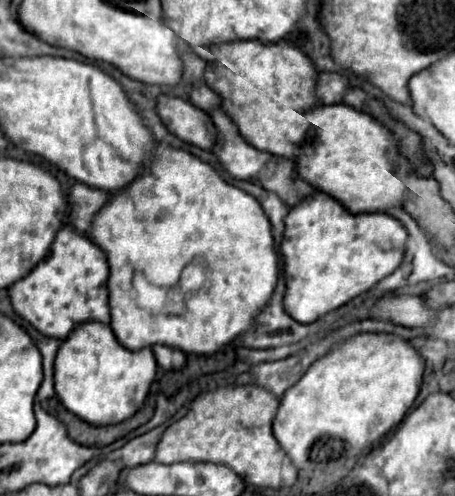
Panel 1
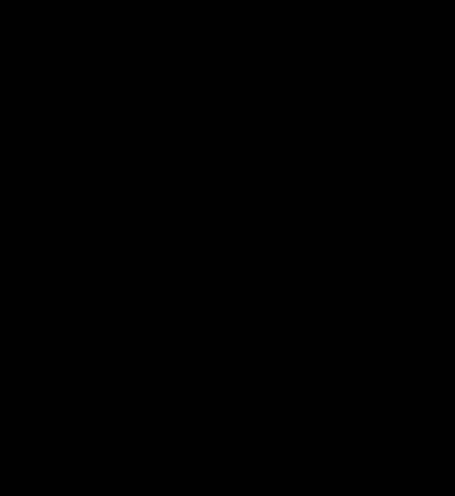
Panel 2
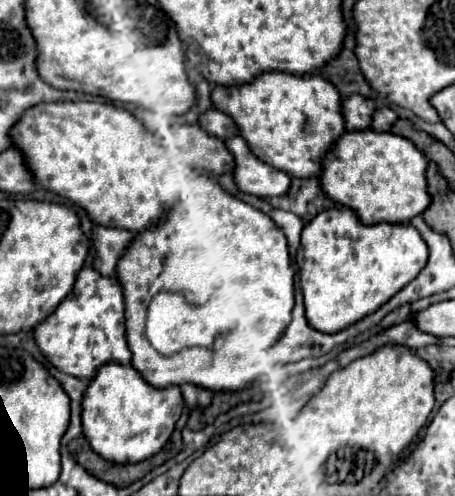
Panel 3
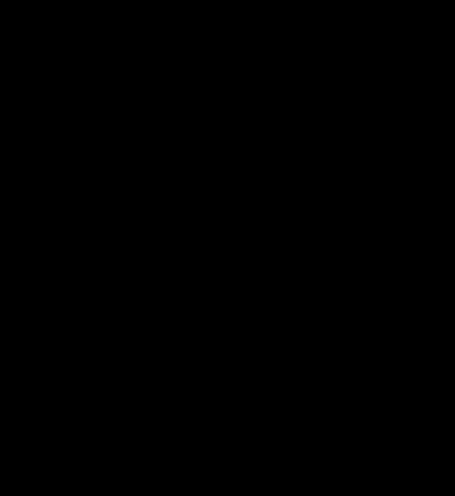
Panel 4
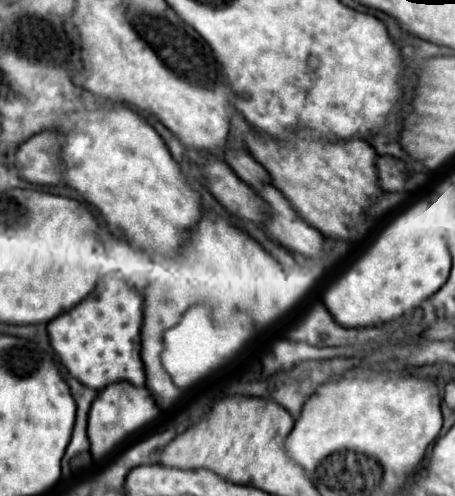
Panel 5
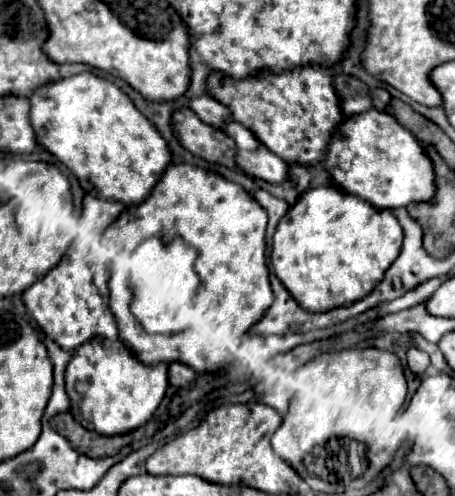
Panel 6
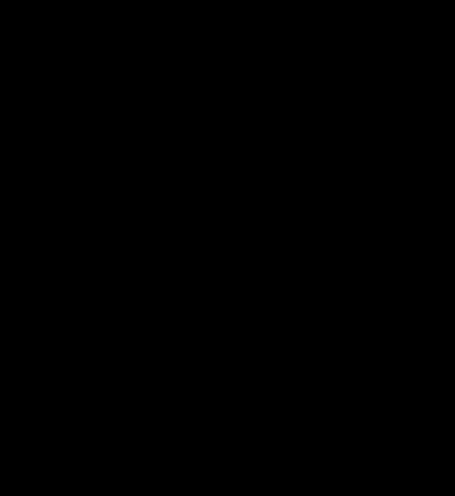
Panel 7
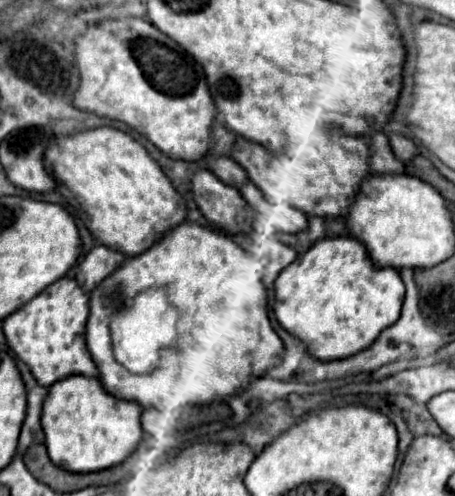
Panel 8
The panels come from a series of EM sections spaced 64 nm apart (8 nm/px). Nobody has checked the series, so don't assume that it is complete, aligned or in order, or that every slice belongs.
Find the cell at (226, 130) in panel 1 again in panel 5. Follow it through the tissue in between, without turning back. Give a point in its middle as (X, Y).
(287, 229)

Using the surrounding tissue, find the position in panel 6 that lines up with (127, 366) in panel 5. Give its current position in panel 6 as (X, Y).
(99, 320)

